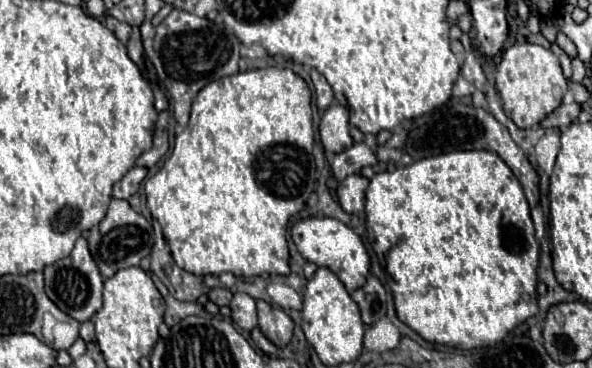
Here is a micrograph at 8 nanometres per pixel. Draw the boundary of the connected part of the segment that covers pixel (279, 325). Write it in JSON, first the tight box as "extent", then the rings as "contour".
{"extent":[257,300,293,348],"contour":[[[257,300],[259,328],[279,348],[287,346],[293,336],[293,320],[277,306],[265,300]]]}

